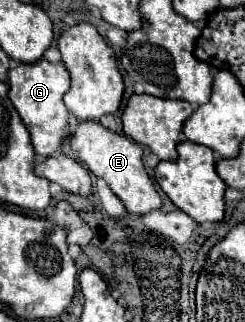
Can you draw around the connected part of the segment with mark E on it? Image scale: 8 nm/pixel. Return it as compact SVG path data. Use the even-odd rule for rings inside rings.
M79 122L77 130L71 132L69 136L69 144L71 144L75 158L89 172L103 178L107 186L121 198L121 202L125 204L129 212L143 216L161 206L161 196L157 194L149 174L143 168L143 160L141 160L143 148L137 142L103 128L99 122Z

